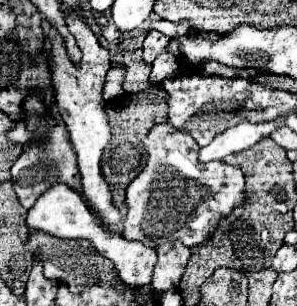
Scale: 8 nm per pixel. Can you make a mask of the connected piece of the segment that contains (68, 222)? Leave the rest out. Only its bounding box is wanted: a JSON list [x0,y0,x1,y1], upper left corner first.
[26,185,102,239]

